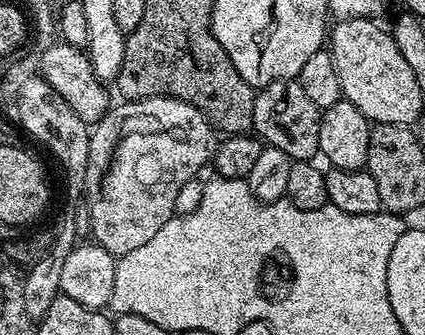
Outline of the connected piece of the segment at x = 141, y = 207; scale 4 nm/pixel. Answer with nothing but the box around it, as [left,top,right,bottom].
[89,129,209,257]

